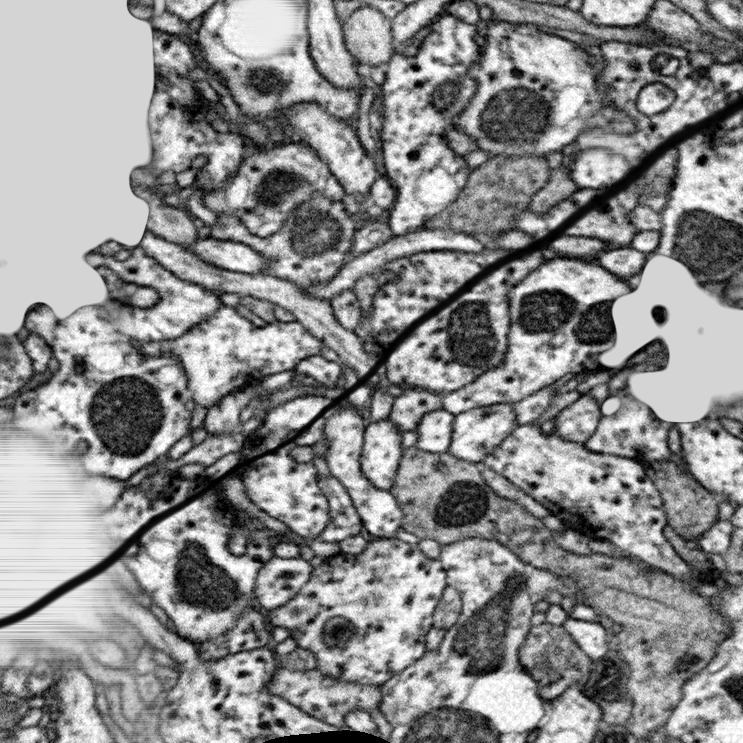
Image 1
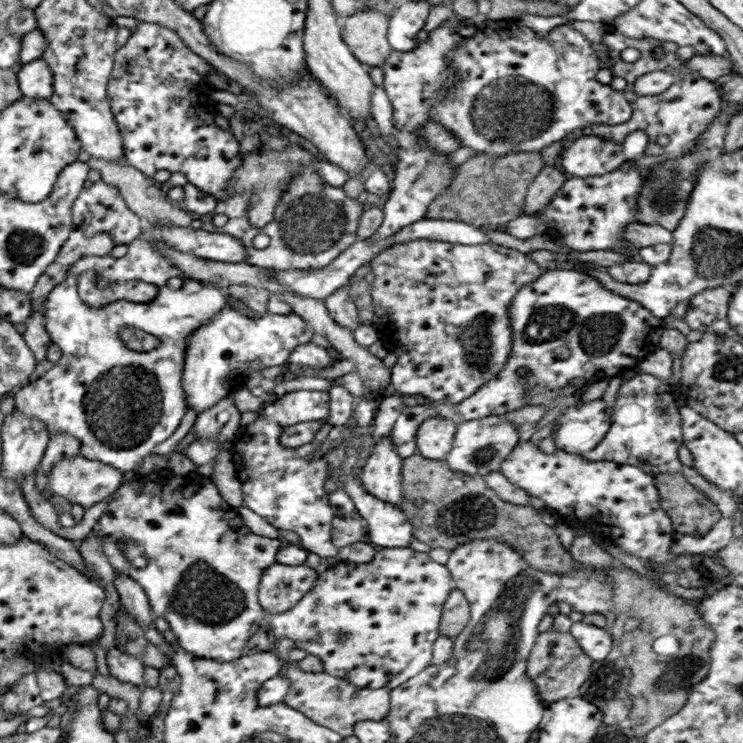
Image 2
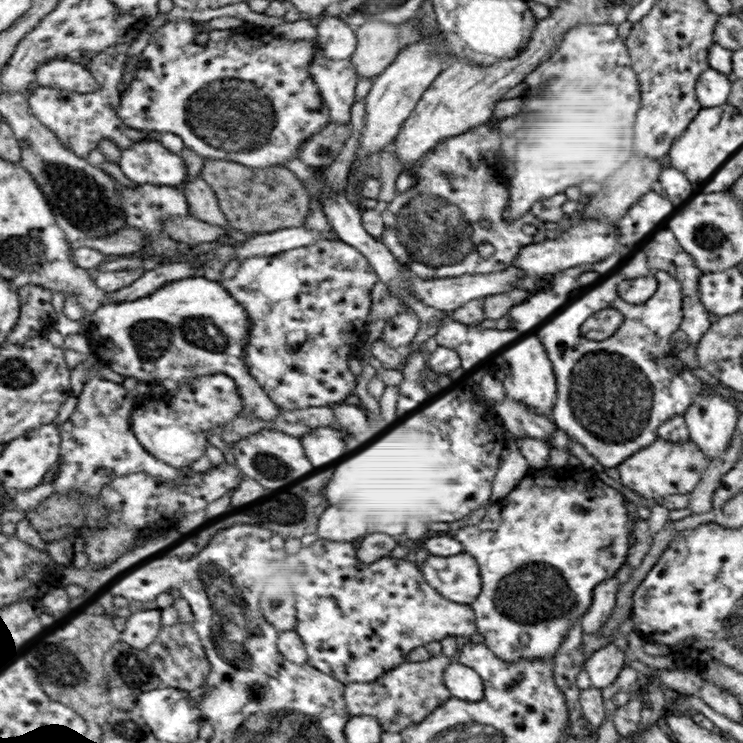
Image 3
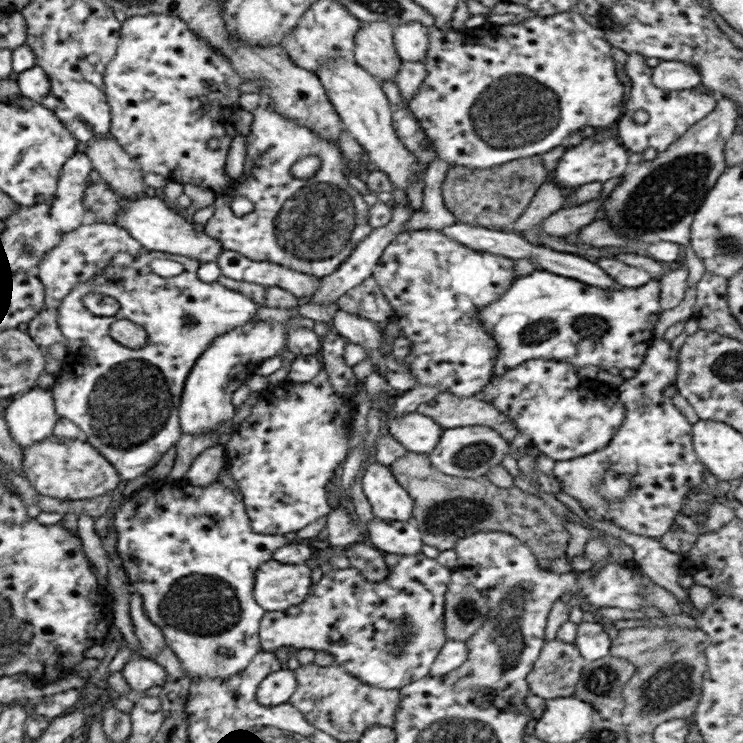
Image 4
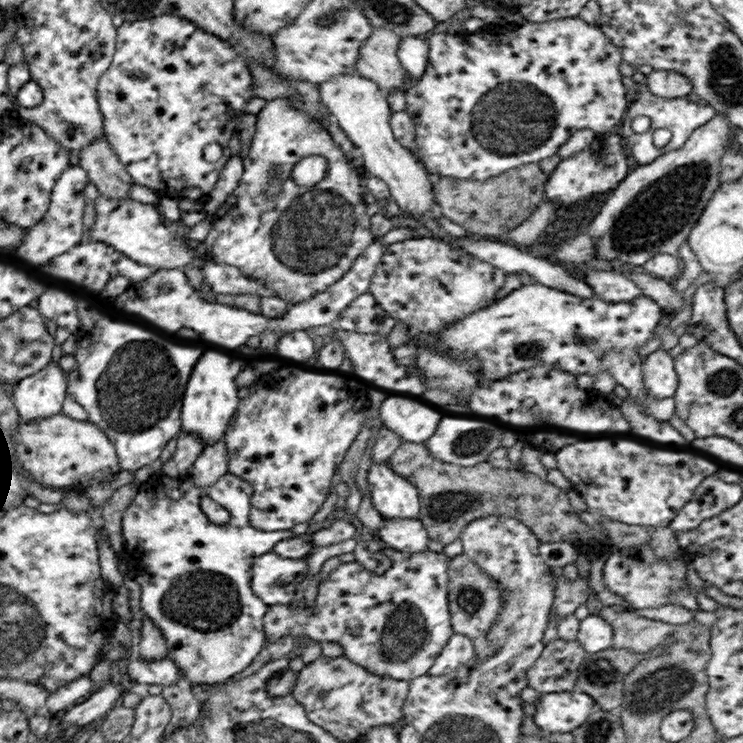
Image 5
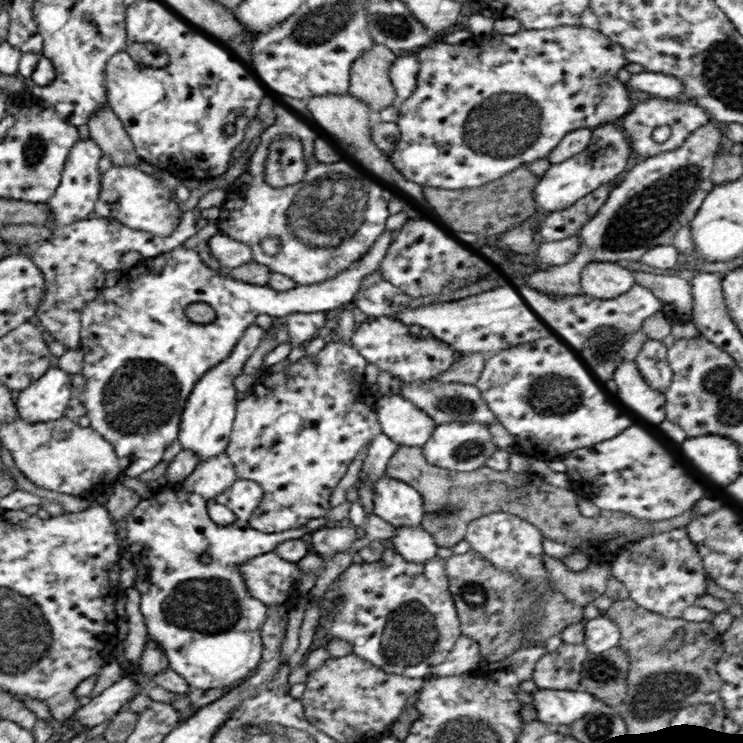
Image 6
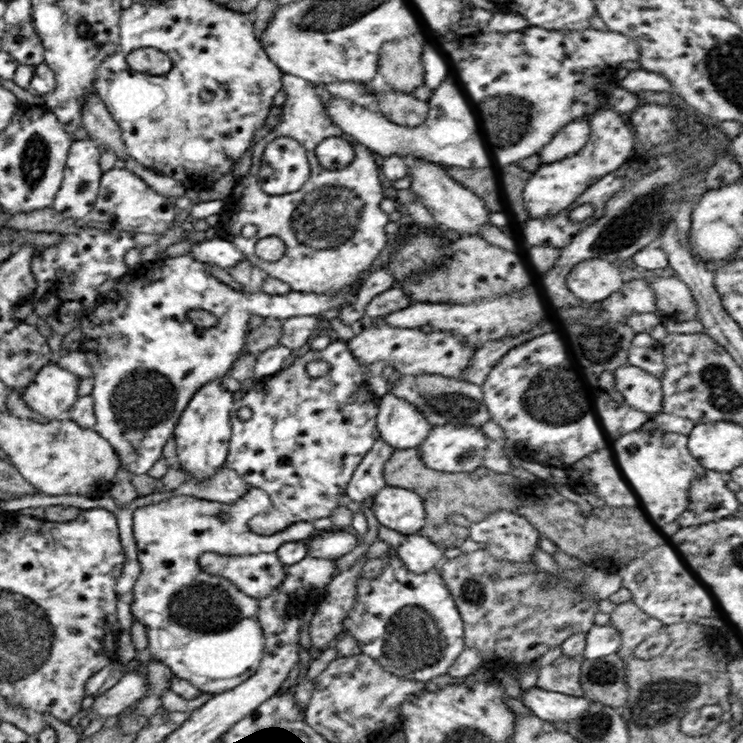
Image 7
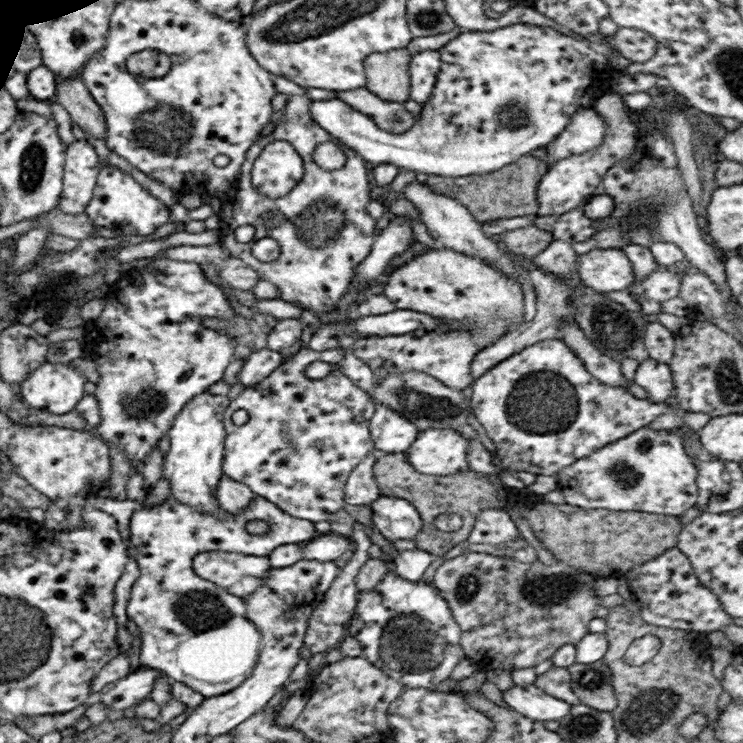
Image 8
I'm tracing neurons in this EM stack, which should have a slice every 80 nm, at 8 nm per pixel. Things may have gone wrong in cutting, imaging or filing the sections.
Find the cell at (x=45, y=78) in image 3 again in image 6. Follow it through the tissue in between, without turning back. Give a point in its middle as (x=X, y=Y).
(x=659, y=85)

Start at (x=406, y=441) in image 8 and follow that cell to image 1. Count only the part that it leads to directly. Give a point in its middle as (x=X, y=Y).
(x=434, y=433)

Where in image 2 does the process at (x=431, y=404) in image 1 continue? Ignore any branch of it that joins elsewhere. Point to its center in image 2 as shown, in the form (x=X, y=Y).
(x=404, y=434)

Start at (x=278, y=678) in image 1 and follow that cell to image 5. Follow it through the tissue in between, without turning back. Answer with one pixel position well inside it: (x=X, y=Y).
(x=337, y=695)

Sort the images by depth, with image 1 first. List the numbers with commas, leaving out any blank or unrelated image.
1, 2, 3, 4, 5, 6, 7, 8

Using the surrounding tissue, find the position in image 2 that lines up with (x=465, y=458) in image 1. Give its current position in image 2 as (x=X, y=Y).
(x=471, y=467)

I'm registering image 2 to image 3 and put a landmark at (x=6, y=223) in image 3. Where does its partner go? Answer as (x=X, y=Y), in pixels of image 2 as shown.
(x=739, y=219)

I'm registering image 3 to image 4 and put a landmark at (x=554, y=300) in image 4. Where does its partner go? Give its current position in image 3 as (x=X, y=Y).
(x=193, y=307)

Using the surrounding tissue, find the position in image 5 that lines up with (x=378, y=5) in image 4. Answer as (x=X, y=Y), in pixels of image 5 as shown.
(x=377, y=7)

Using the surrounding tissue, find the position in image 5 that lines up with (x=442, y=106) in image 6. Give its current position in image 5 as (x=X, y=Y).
(x=454, y=95)

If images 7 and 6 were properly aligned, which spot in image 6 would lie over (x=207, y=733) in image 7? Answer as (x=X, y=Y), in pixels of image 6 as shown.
(x=205, y=732)

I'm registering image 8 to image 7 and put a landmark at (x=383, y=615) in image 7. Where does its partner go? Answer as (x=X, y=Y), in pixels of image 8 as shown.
(x=376, y=619)

